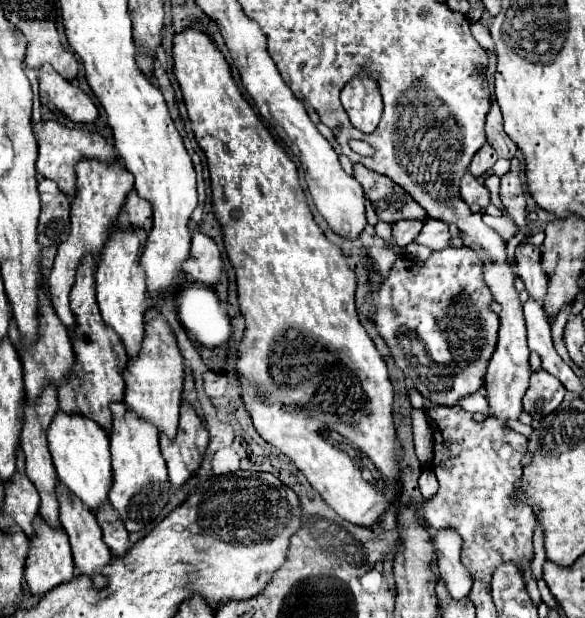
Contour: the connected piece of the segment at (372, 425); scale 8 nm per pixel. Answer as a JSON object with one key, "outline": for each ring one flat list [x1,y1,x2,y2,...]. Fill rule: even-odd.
{"outline":[[185,29,185,31,177,33,175,39,173,39,173,63,175,63,173,73,175,73,177,81,179,81,181,91,183,91,183,101,185,101,189,119,191,119,191,129,195,133,195,139,197,139,199,147,203,149,205,157,207,157,209,175,211,175,211,191,213,191,213,215,219,219,219,223,223,227,225,251,227,251,227,257,229,257,231,265,235,267,235,275,237,275,239,309,241,309,241,315,245,317,245,333,243,333,243,339,239,343,239,357,237,357,237,363,235,363,239,383,241,383,241,399,243,399,243,405,245,405,245,409,249,411,249,415,253,419,253,425,255,425,257,433,267,443,277,447,283,455,287,455,295,463,295,467,307,477,307,481,315,487,315,491,319,491,319,495,325,499,327,505,331,505,349,523,371,525,371,523,377,523,383,517,389,503,401,491,401,487,397,483,397,477,399,477,397,449,399,449,399,445,395,441,395,427,393,427,393,417,391,417,393,385,391,385,389,375,387,375,387,365,381,359,379,351,375,349,371,337,367,335,367,331,359,323,357,309,355,309,355,287,357,287,355,273,347,267,341,249,337,245,333,245,323,235,319,225,315,223,315,219,313,219,313,215,309,211,305,193,303,193,303,189,299,185,295,163,289,159,285,149,273,139,273,135,269,133,265,123,255,115,253,107,245,101,245,97,241,95,237,83,231,77,229,63,225,61,223,55,217,55,217,51,219,49,211,41,211,37,205,35,203,31,197,31,197,29],[309,431,317,431,323,437,329,435,329,431,333,431,333,433,341,435,343,439,309,439]]}

